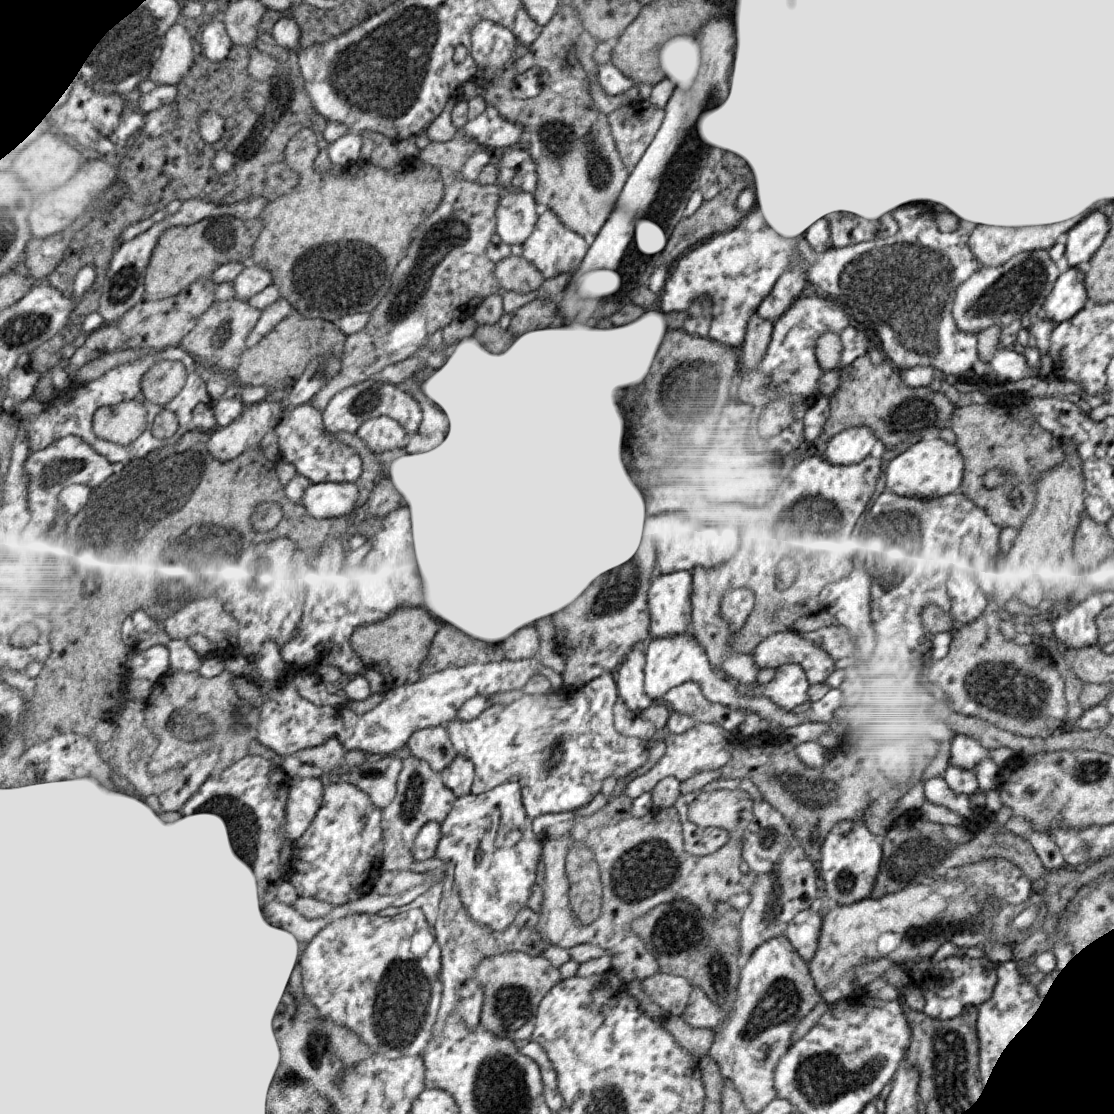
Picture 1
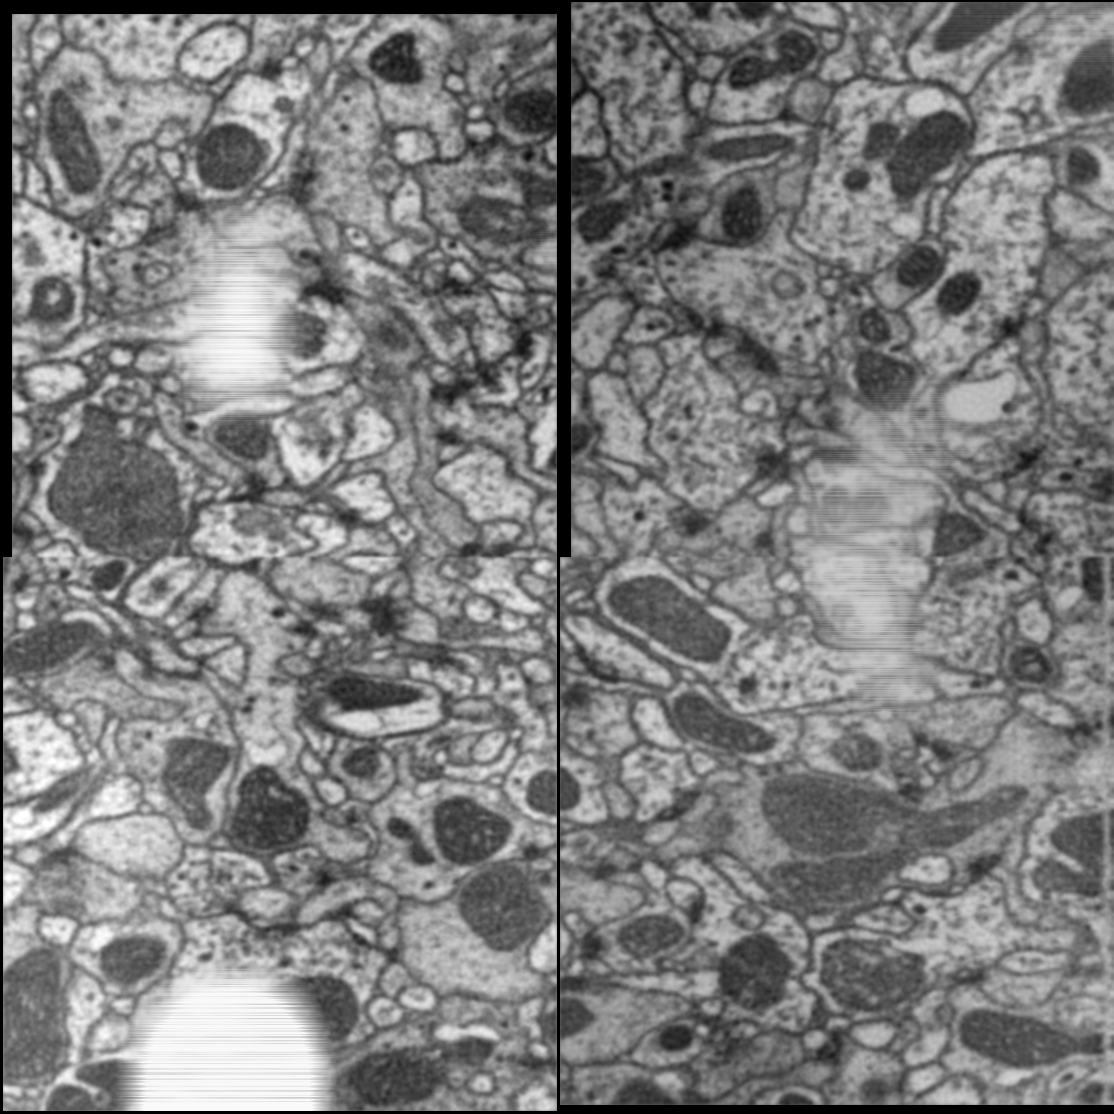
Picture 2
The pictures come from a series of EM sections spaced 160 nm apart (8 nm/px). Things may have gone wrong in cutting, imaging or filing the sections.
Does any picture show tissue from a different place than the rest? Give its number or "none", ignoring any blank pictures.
none

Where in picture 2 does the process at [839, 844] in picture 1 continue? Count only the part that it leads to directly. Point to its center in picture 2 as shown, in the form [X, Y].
[579, 134]

